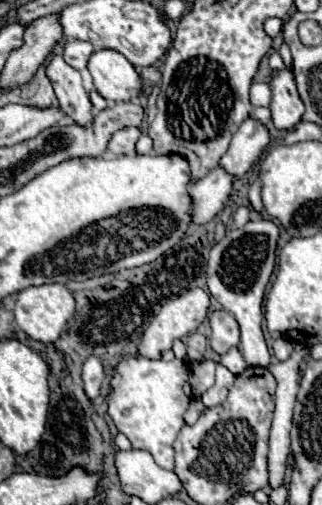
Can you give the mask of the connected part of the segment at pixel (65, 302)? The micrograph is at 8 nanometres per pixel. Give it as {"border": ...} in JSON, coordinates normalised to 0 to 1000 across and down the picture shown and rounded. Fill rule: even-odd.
{"border":[[[143,562],[143,566],[99,566],[56,582],[50,590],[50,638],[56,646],[106,673],[124,677],[174,677],[193,661],[205,638],[230,622],[230,586],[199,562]]]}

